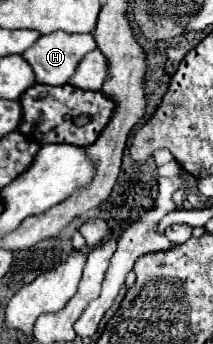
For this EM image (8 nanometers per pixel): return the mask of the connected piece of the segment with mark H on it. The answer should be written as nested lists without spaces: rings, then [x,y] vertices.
[[[64,31],[42,35],[36,45],[28,47],[22,57],[32,67],[36,83],[66,85],[78,61],[96,49],[92,33],[70,35]]]

